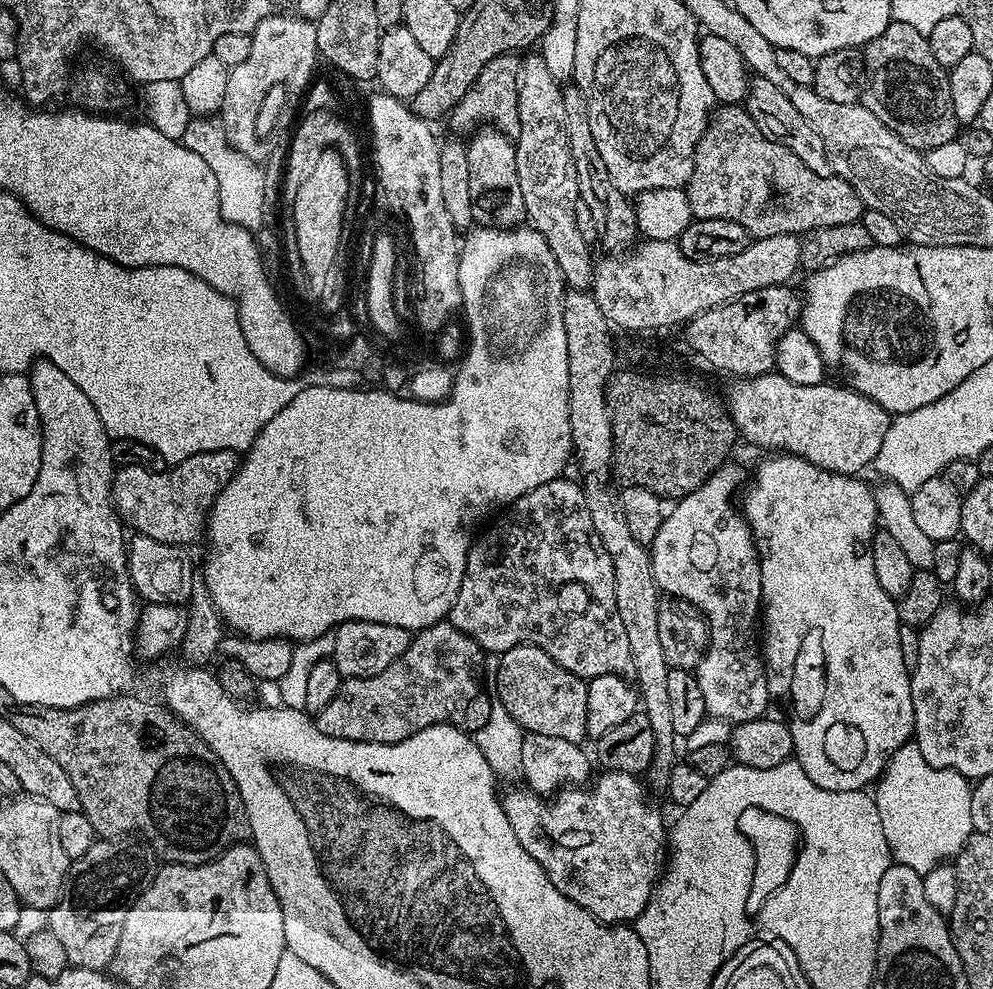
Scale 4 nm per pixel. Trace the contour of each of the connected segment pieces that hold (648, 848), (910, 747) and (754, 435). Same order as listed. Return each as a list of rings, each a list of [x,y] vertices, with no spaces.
[[[607,770],[599,774],[601,776],[597,775],[590,786],[566,788],[551,798],[541,798],[531,790],[523,790],[512,792],[508,797],[505,795],[502,803],[510,826],[514,826],[514,834],[518,834],[518,842],[522,842],[526,854],[546,870],[552,885],[602,923],[624,926],[640,917],[652,891],[660,883],[666,867],[666,824],[664,828],[659,810],[648,801],[650,792],[640,776]]]
[[[914,742],[900,747],[892,756],[884,769],[883,776],[880,777],[874,788],[874,799],[878,806],[882,832],[892,852],[893,861],[909,866],[916,873],[924,875],[934,866],[958,856],[973,833],[973,823],[970,820],[971,793],[971,783],[964,776],[956,771],[930,766]]]
[[[767,372],[765,376],[736,378],[728,388],[726,403],[737,433],[773,453],[801,456],[822,470],[856,476],[876,459],[892,416],[878,402],[843,383],[798,386],[790,378]]]

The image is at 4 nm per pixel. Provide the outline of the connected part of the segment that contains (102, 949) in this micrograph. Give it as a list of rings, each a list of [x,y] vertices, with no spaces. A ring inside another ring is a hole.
[[[100,838],[82,858],[71,861],[60,900],[47,909],[47,931],[62,941],[71,967],[98,972],[111,965],[128,913],[124,896],[135,898],[144,891],[154,875],[152,860],[147,843],[139,839]]]

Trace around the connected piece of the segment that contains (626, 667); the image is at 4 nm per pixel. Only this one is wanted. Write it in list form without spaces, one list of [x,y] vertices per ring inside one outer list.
[[[568,479],[551,480],[518,498],[501,515],[505,516],[473,543],[458,598],[446,620],[480,643],[488,654],[499,654],[519,644],[533,644],[546,650],[558,666],[575,676],[628,676],[633,673],[633,658],[614,593],[614,566],[594,531],[583,487]]]

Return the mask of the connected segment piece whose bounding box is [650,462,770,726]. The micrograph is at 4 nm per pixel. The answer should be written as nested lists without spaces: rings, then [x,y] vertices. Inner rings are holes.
[[[726,462],[698,490],[680,497],[671,505],[662,526],[650,546],[652,569],[656,587],[661,593],[688,600],[708,622],[708,649],[695,668],[696,681],[702,686],[708,716],[713,720],[728,721],[735,726],[747,720],[758,720],[765,715],[770,701],[768,673],[764,670],[762,644],[758,639],[758,625],[762,620],[762,570],[760,552],[752,528],[743,511],[732,499],[745,487],[746,472],[733,462]]]

